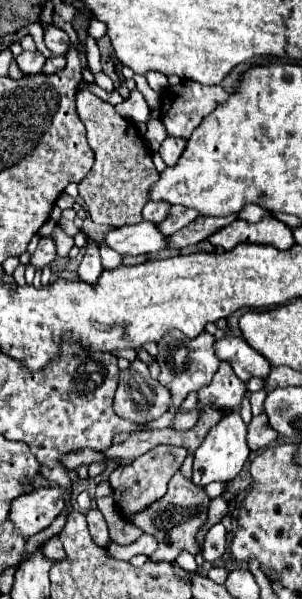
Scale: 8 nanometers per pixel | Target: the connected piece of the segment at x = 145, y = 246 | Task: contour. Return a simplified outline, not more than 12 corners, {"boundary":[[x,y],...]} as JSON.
{"boundary":[[150,221],[110,229],[104,243],[124,255],[168,247]]}

